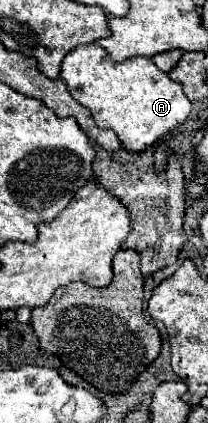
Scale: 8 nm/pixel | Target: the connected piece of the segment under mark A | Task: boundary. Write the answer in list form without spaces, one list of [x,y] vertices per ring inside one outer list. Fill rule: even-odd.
[[[96,42],[74,48],[62,62],[60,78],[64,78],[68,92],[74,96],[74,100],[78,100],[82,106],[86,106],[92,112],[94,122],[100,128],[114,130],[122,148],[128,152],[144,152],[146,148],[156,144],[164,134],[168,134],[172,128],[180,126],[190,114],[190,100],[182,92],[182,86],[170,80],[166,72],[158,70],[150,58],[138,56],[126,62],[114,62],[106,54],[106,50],[102,50]]]

